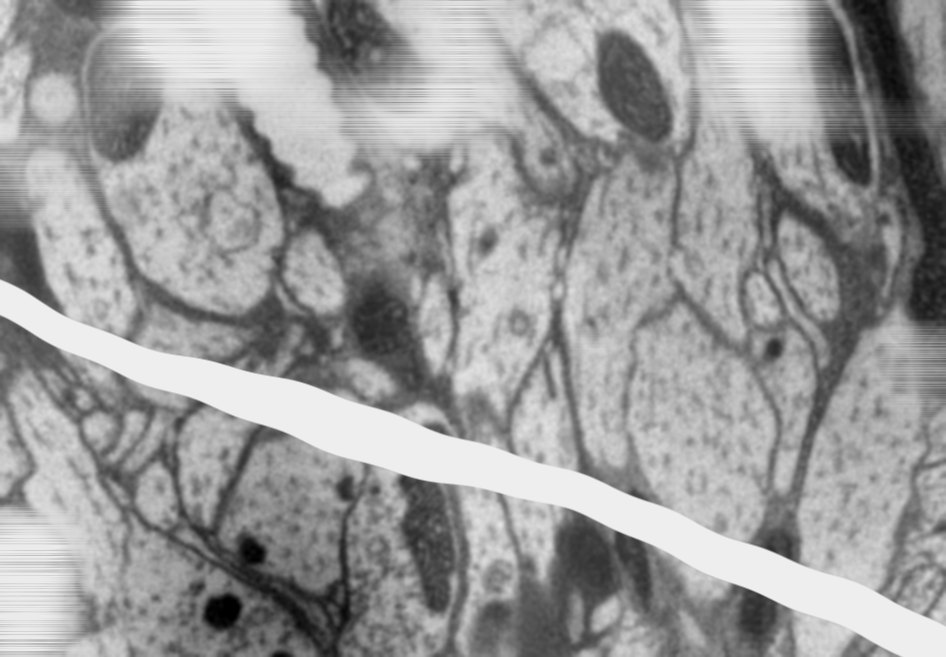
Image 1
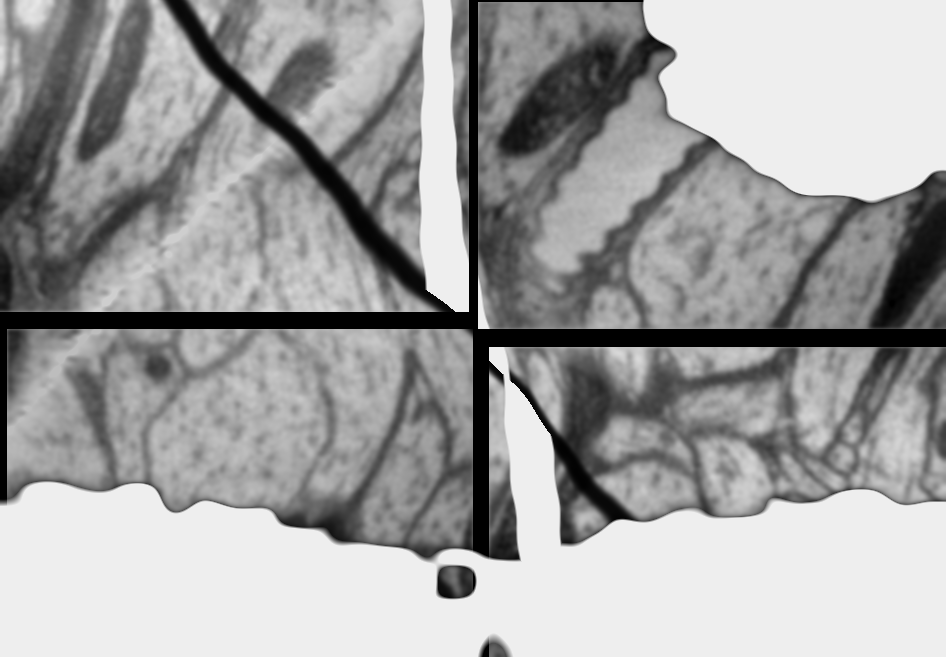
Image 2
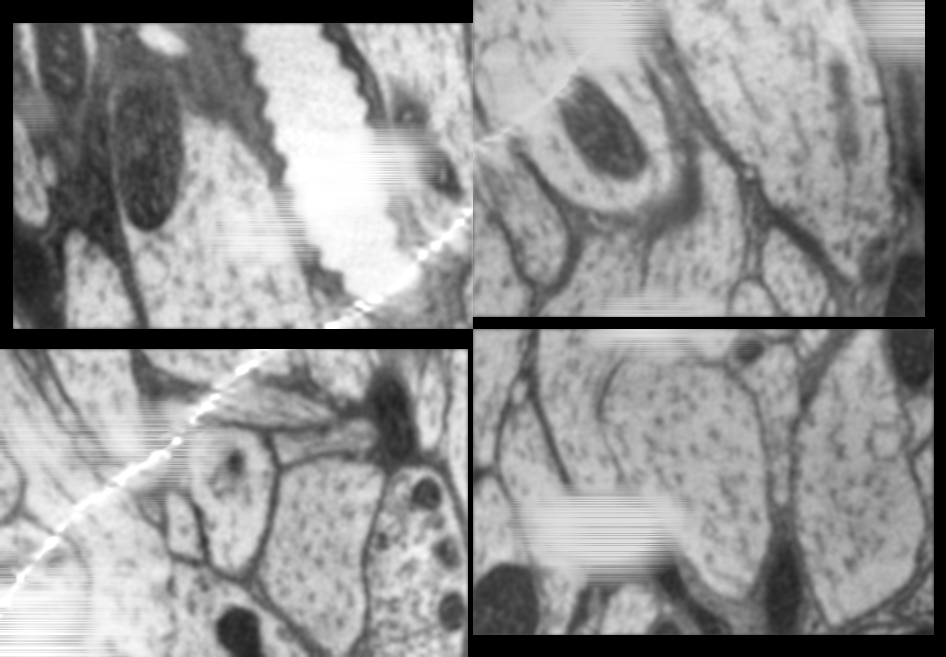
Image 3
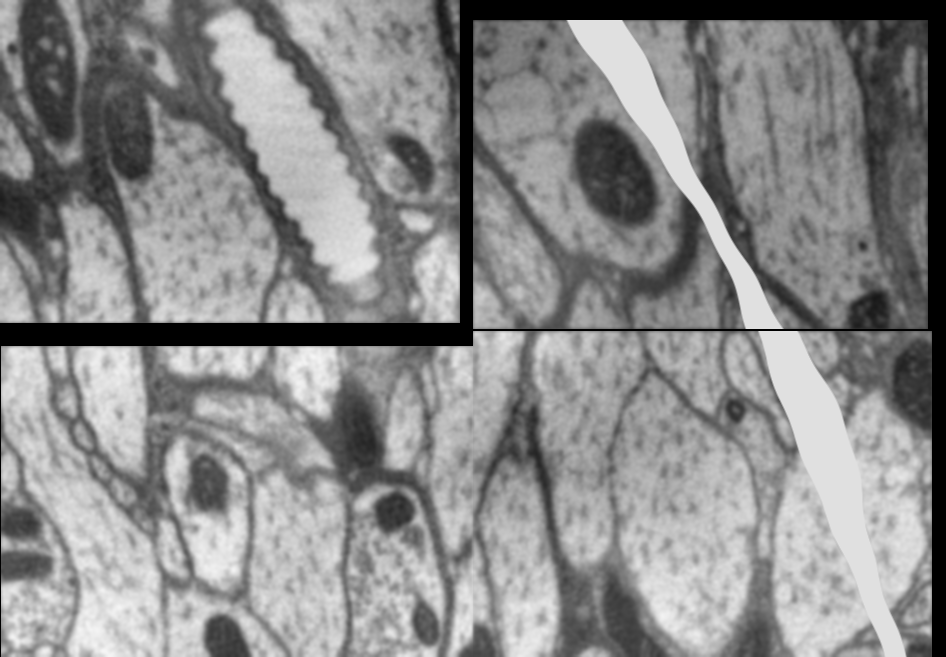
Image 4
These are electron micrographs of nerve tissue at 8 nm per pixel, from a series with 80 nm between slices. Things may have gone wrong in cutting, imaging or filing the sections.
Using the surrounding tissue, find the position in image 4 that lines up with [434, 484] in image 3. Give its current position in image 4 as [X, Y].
[411, 494]

